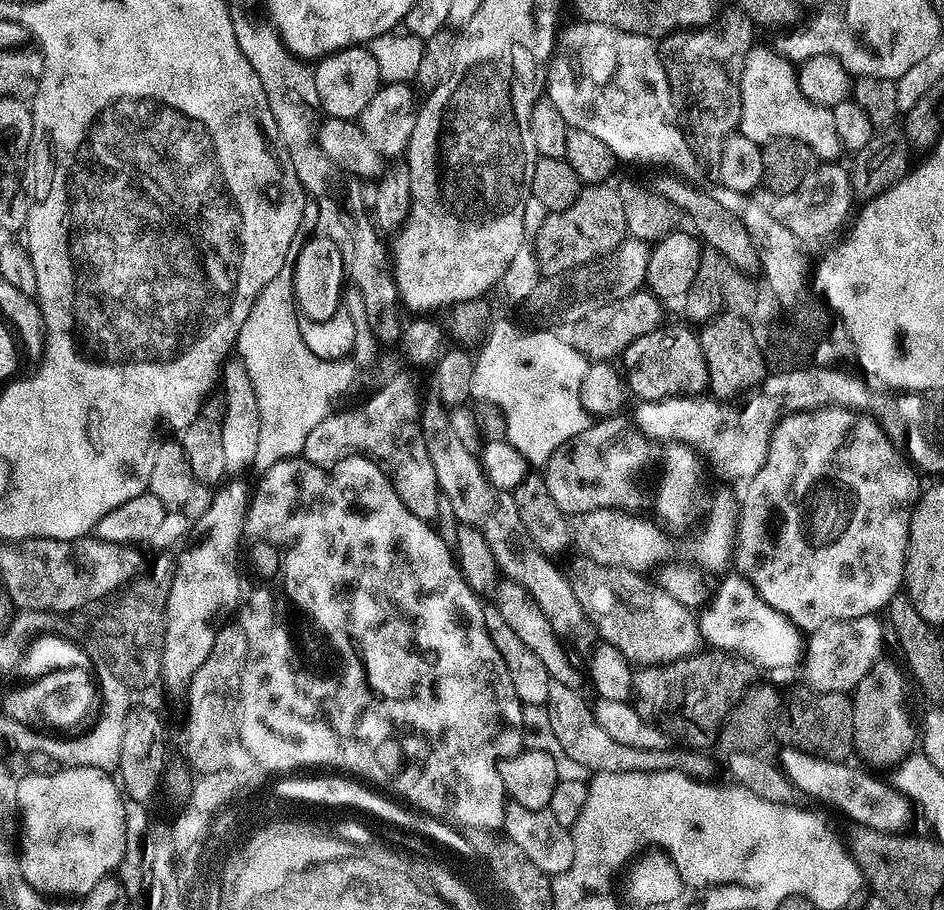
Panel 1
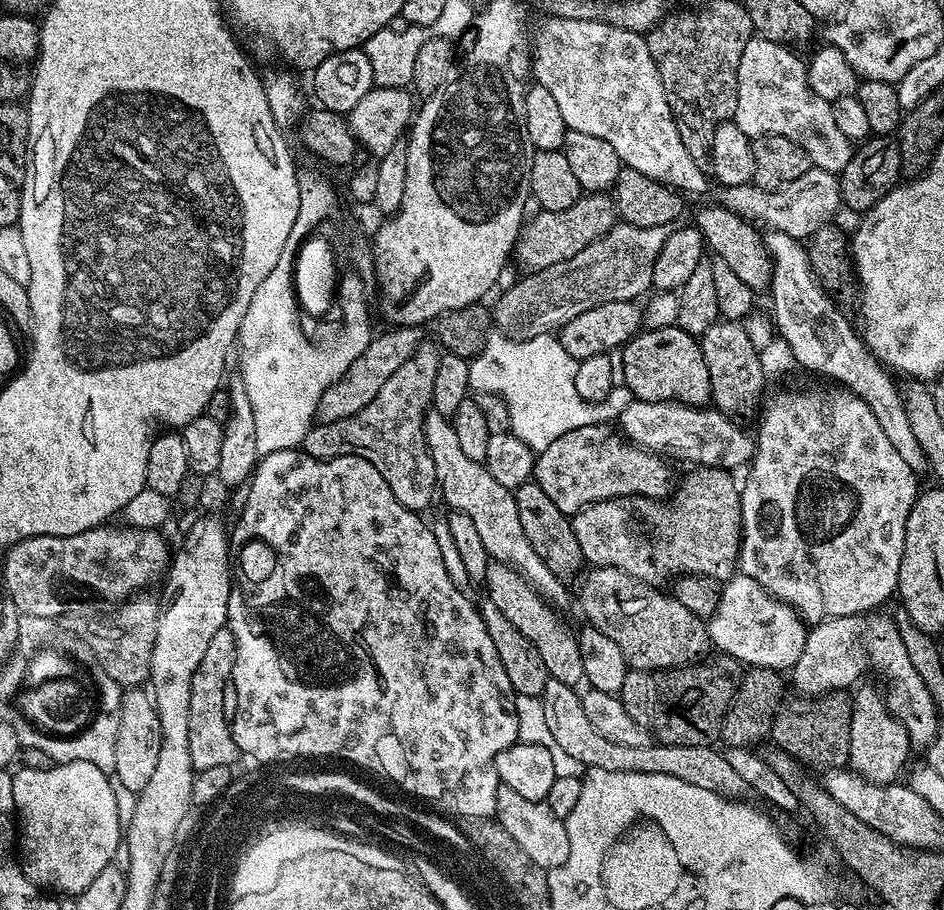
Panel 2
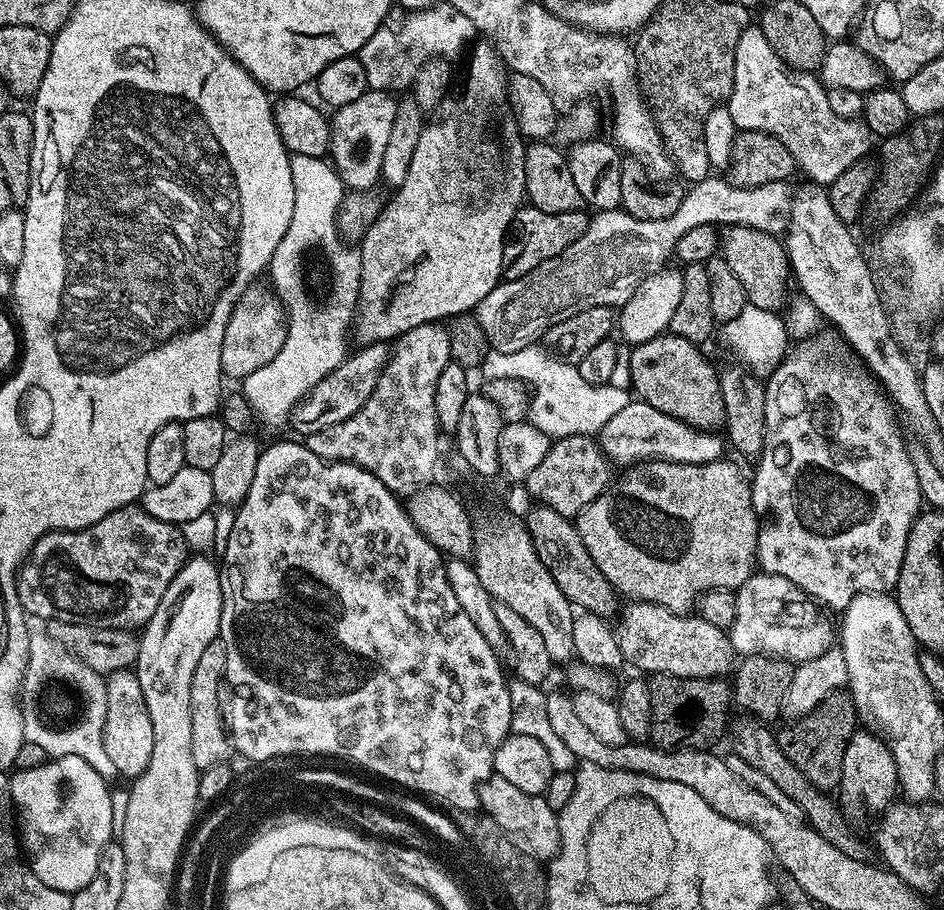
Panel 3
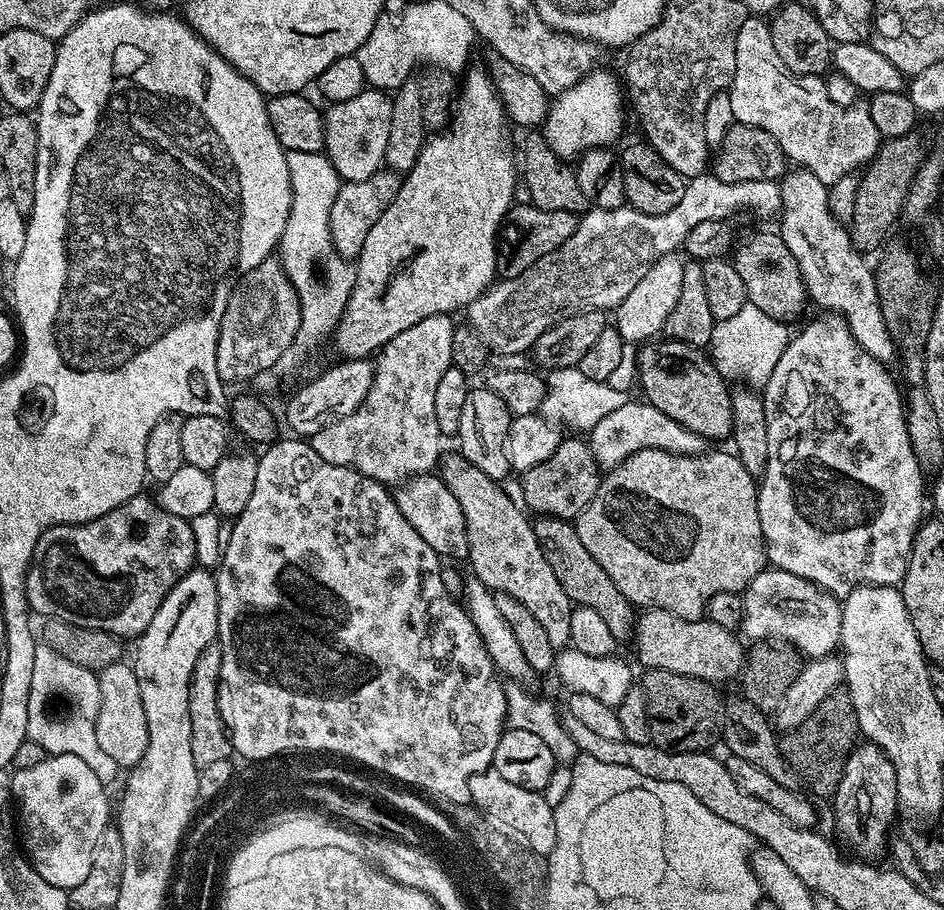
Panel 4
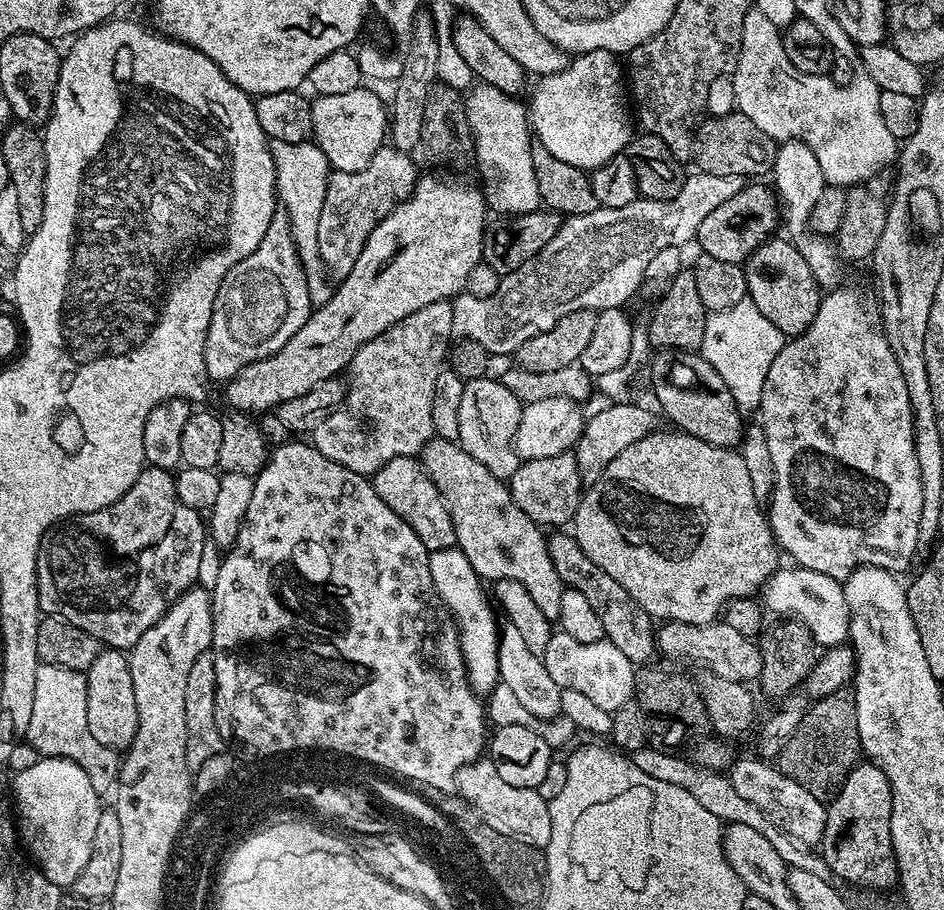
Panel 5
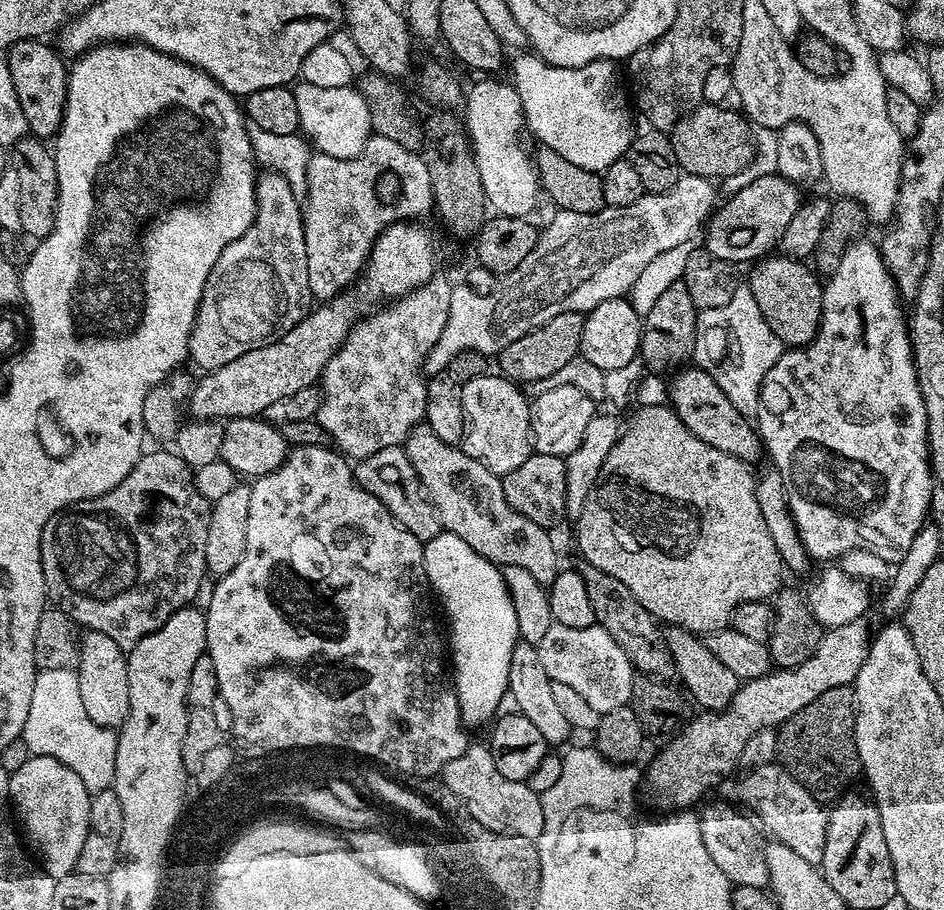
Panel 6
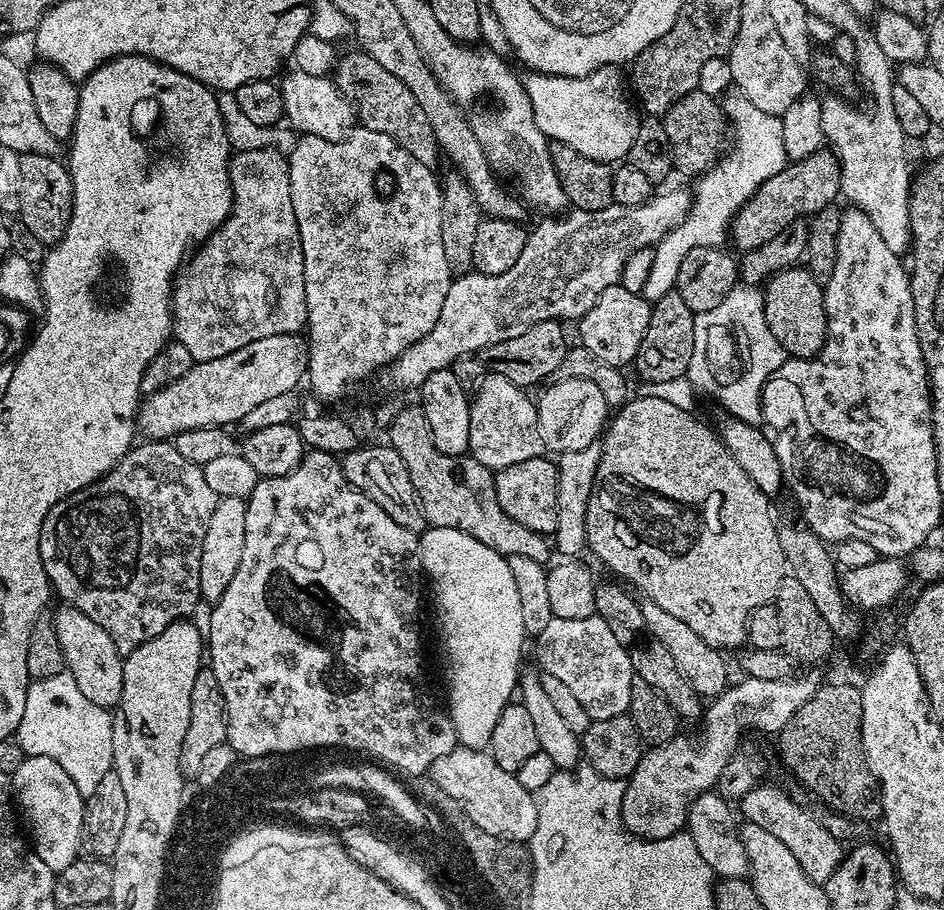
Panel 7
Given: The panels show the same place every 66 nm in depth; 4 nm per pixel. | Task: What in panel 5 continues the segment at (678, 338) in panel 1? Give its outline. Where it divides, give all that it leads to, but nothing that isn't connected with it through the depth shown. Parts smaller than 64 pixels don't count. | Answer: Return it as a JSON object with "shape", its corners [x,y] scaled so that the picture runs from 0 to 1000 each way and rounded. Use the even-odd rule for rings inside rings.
{"shape":[[[701,382],[690,392],[690,404],[691,431],[719,474],[762,492],[779,493],[785,487],[790,469],[790,462],[784,458],[786,449],[750,396],[736,387]]]}

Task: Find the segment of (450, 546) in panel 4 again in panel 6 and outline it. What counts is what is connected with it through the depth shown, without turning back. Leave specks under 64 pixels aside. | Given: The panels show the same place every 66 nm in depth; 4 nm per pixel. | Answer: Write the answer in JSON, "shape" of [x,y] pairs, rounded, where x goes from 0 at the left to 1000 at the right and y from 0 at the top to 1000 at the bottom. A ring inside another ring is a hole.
{"shape":[[[427,491],[410,492],[403,495],[400,499],[392,499],[392,503],[380,507],[376,511],[378,530],[383,533],[439,591],[447,596],[460,591],[468,582],[466,570],[462,567],[462,560],[453,548],[449,536],[445,533],[443,521],[439,512],[434,512],[434,503],[429,499]]]}

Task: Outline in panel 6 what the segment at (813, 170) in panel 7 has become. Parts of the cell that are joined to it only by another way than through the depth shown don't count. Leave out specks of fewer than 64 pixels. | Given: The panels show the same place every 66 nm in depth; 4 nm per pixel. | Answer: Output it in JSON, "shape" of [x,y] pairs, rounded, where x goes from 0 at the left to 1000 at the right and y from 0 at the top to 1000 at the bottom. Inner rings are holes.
{"shape":[[[805,191],[800,196],[802,198],[782,208],[768,224],[766,221],[753,234],[745,256],[745,271],[756,279],[756,284],[765,284],[781,292],[792,292],[809,285],[825,269],[828,257],[833,257],[837,240],[845,235],[850,216],[844,203],[825,191]]]}

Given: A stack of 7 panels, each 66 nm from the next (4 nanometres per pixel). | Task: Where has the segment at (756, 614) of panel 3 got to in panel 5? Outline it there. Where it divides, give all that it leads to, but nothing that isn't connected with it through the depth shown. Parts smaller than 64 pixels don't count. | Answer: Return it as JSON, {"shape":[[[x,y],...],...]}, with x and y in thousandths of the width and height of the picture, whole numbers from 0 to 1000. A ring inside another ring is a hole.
{"shape":[[[846,622],[823,623],[807,647],[807,664],[815,674],[823,673],[826,679],[842,679],[858,692],[865,709],[885,710],[898,703],[898,689],[903,682],[903,670],[896,662],[893,641],[879,631]]]}

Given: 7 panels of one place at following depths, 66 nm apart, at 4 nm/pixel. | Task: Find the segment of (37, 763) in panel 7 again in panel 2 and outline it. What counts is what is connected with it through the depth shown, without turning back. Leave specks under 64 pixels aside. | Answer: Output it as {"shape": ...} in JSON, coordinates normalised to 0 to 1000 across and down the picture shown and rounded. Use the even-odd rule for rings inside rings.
{"shape":[[[76,835],[73,840],[56,838],[49,846],[16,845],[13,863],[19,898],[19,927],[23,933],[23,953],[30,966],[47,978],[84,982],[104,965],[107,956],[124,944],[123,935],[129,932],[129,903],[127,884],[123,880],[124,867],[115,849],[104,846],[95,837]]]}

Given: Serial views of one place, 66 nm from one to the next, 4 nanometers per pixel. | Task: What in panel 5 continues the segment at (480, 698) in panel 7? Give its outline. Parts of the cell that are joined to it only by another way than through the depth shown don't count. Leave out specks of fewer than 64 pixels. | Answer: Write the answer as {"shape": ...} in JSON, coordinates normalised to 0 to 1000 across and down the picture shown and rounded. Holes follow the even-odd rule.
{"shape":[[[484,601],[457,608],[456,635],[460,635],[460,644],[467,657],[470,658],[470,665],[479,671],[479,676],[483,679],[483,688],[487,692],[487,709],[489,710],[489,719],[494,727],[498,754],[505,763],[519,762],[530,746],[528,716],[531,687],[528,682],[525,684],[528,673],[519,658],[518,652],[517,655],[513,652],[513,646],[515,646],[514,638],[510,637],[508,632],[502,626],[502,622],[498,622],[494,609],[489,609]]]}

